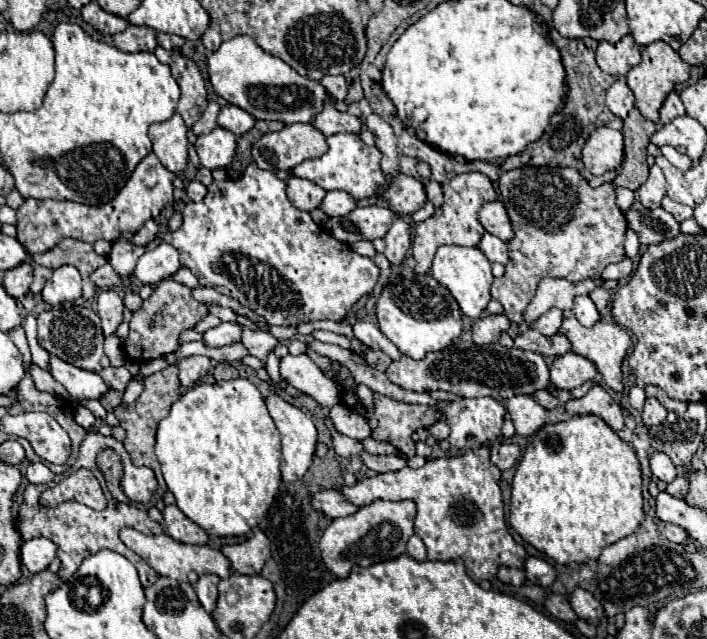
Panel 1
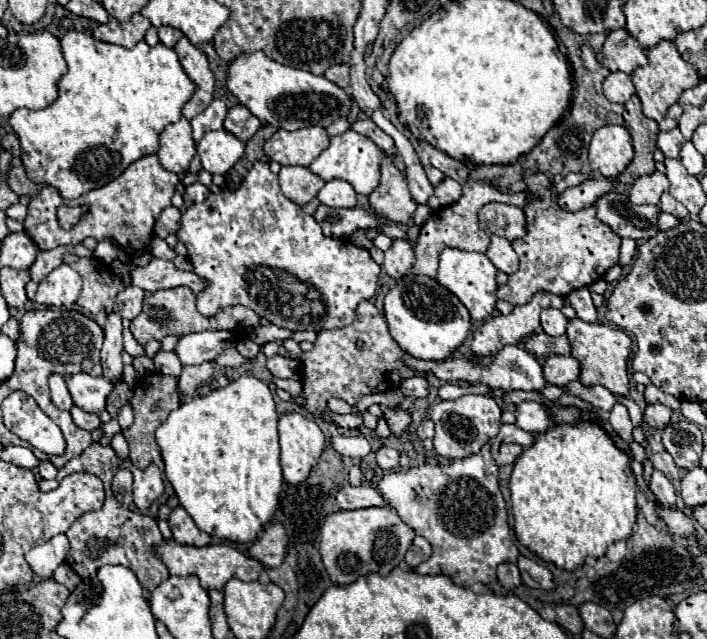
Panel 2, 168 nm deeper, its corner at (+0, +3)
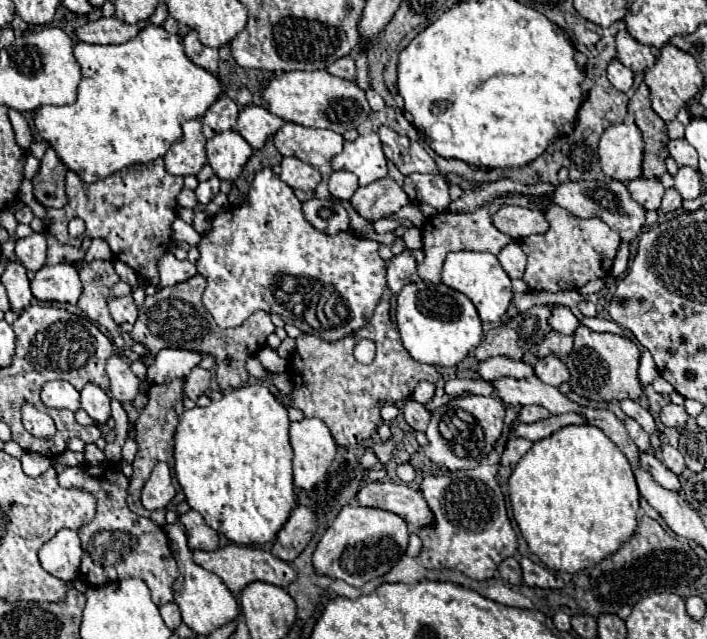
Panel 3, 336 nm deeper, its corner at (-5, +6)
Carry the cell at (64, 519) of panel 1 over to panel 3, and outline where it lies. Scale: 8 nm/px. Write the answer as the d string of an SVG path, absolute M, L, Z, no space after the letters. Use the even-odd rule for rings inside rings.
M115 463L91 467L65 467L61 471L61 485L63 487L83 487L85 491L95 493L97 497L97 513L91 523L79 529L81 547L85 553L81 559L81 575L91 585L103 585L105 581L115 581L117 577L141 577L149 591L151 599L157 607L173 601L171 585L177 579L177 563L171 555L169 541L165 531L153 523L151 519L135 515L127 503L127 487L129 479L121 473Z

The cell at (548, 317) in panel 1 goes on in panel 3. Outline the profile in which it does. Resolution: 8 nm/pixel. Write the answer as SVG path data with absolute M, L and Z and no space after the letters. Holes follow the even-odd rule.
M555 305L553 307L553 313L551 313L551 319L549 319L549 325L557 333L561 333L561 335L573 335L573 331L579 325L579 319L573 315L573 311L569 307Z

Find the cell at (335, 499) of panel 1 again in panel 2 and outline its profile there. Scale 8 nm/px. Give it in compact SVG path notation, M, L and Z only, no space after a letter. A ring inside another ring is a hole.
M360 484L360 486L346 486L338 492L338 506L340 510L358 510L370 506L388 506L384 496L374 488L374 484Z

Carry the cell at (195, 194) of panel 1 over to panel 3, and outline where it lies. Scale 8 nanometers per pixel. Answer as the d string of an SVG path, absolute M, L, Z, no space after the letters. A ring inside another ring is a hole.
M213 175L211 179L207 179L205 183L199 183L199 187L195 189L195 195L197 195L197 201L201 205L207 205L215 195L219 193L219 179Z

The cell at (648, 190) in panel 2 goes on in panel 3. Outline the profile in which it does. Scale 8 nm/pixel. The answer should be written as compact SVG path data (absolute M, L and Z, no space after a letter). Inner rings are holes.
M639 177L639 179L633 179L629 185L627 185L631 197L641 205L645 207L645 211L653 211L653 209L659 209L661 207L661 199L665 195L665 187L659 179L645 179L645 177Z

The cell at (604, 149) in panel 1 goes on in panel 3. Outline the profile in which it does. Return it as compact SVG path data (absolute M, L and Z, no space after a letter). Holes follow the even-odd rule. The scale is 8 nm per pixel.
M619 123L605 129L599 141L601 169L617 181L641 177L643 139L635 123Z

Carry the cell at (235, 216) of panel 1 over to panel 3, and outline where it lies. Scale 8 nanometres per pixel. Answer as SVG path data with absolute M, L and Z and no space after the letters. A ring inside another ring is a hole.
M269 167L261 169L249 189L247 203L231 207L211 217L211 229L197 245L201 257L197 273L207 279L203 305L219 327L237 327L251 313L263 309L279 315L285 323L299 327L303 333L325 341L337 341L361 329L373 315L385 287L385 261L377 253L379 243L357 237L349 231L327 235L317 231L303 215L301 201Z

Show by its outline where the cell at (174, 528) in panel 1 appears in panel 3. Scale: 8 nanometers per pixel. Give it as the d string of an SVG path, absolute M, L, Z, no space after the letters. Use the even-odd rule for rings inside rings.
M191 509L179 517L179 523L185 527L187 541L189 541L191 549L203 549L203 551L215 551L217 549L219 537L211 527L207 527L201 513Z

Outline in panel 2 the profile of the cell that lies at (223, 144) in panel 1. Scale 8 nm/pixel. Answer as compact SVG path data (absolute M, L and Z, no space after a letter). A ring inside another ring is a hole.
M226 130L208 132L198 142L202 168L210 174L226 174L244 154L244 142Z

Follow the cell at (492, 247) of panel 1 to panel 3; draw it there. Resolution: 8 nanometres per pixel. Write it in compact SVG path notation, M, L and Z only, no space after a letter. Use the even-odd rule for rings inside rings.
M511 241L507 243L501 253L497 255L497 259L501 261L501 267L505 269L505 273L511 277L511 279L521 279L523 271L525 271L525 263L527 263L527 257L525 253L521 251L519 243L517 241Z

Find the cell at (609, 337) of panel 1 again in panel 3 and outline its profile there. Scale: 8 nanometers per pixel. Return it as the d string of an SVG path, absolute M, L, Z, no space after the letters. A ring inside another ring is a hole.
M579 325L573 337L575 337L575 347L565 359L565 363L571 371L569 385L577 395L589 401L611 401L621 397L629 397L633 401L639 399L641 381L637 377L637 367L641 353L639 347L629 337L613 333L595 333L585 325Z

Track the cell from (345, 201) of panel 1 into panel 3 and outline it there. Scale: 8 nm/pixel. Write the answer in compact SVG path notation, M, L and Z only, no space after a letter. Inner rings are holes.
M335 171L329 177L329 191L333 197L337 199L345 199L349 201L353 197L353 193L357 191L357 177L349 171Z

